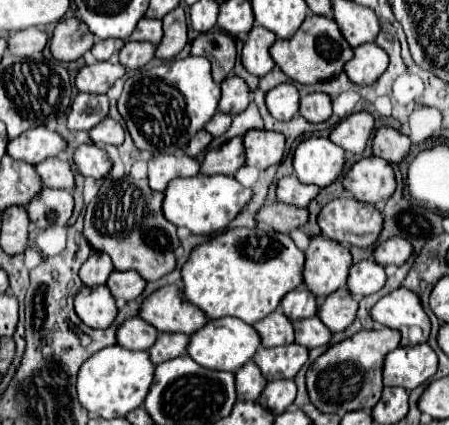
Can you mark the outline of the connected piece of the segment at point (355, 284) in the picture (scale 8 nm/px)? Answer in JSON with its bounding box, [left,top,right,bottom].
[348,260,386,298]

